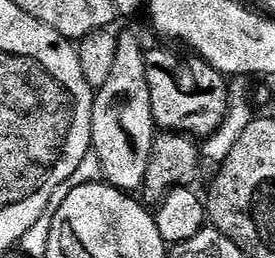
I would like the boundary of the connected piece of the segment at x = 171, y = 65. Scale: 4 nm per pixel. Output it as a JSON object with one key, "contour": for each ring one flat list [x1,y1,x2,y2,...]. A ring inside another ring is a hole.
{"contour":[[146,50,145,72,153,121,162,132,208,137,220,129,229,113,229,83,211,64,196,57,188,58,180,59,169,51]]}

